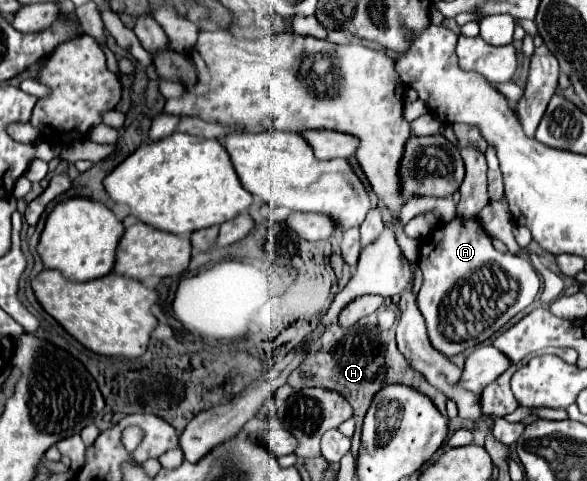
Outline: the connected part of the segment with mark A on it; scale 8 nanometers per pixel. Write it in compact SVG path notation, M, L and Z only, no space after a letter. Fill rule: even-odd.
M458 215L450 223L438 225L422 241L418 267L424 275L424 283L418 291L418 309L426 319L432 347L446 357L460 355L488 341L518 311L526 309L540 289L540 277L524 255L496 251L492 239L476 219ZM496 269L506 275L508 285L494 277Z

